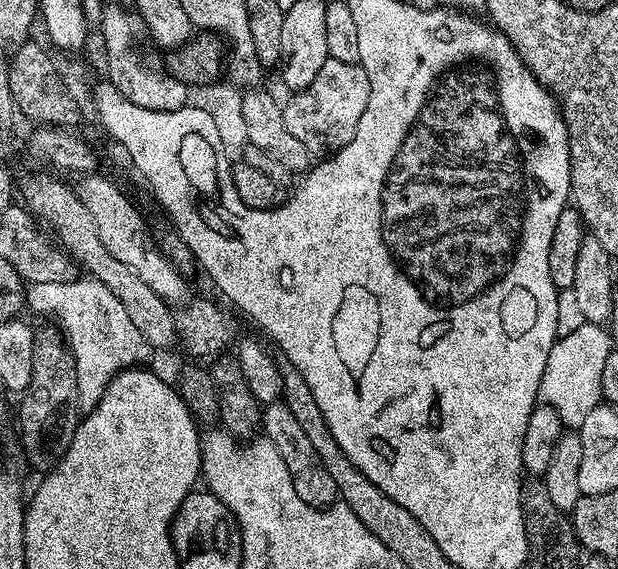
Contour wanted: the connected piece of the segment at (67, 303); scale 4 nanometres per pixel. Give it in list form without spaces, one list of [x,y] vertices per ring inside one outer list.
[[[73,277],[62,283],[34,283],[27,288],[26,303],[40,315],[53,315],[57,319],[59,330],[62,332],[72,360],[76,366],[76,388],[80,398],[80,406],[91,409],[100,404],[108,383],[119,371],[131,369],[137,365],[147,364],[147,359],[154,354],[154,348],[146,337],[138,331],[137,326],[130,321],[130,316],[123,308],[121,301],[106,287],[93,277]]]

